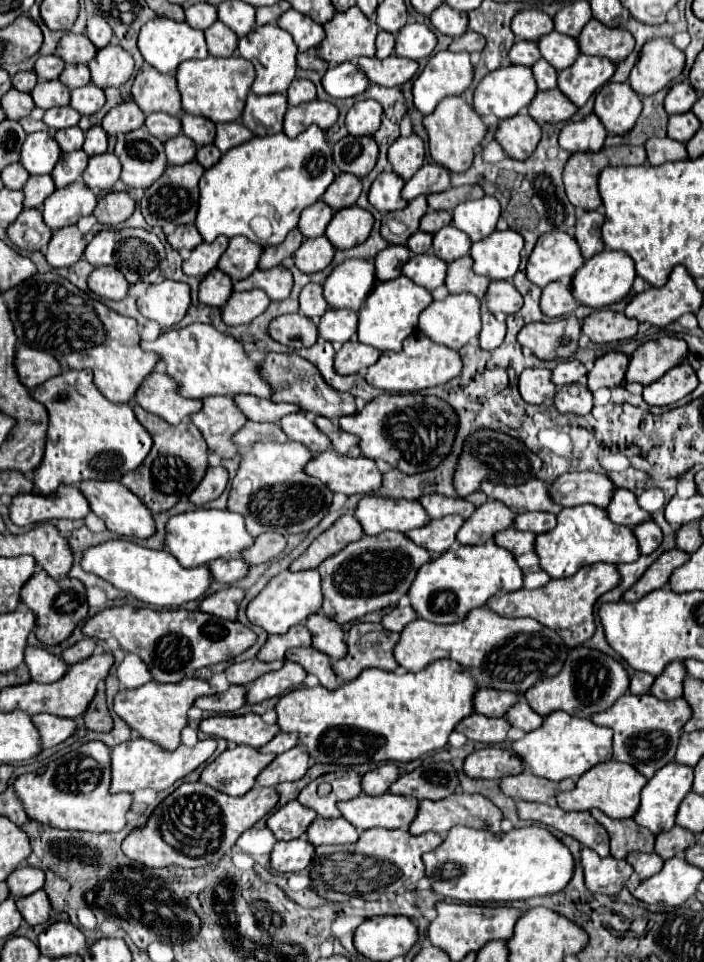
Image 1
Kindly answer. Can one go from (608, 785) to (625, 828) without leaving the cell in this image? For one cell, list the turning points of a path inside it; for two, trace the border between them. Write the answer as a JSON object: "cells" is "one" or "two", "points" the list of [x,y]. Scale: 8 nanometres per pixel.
{"cells":"two","points":[[590,812],[592,809],[598,808],[600,811],[603,811],[606,815],[608,815],[608,817],[614,819],[633,818]]}

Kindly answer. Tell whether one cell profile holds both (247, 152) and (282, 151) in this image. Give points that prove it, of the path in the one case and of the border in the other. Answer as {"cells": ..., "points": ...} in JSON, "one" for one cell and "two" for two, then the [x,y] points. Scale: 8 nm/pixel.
{"cells":"one","points":[[259,156]]}

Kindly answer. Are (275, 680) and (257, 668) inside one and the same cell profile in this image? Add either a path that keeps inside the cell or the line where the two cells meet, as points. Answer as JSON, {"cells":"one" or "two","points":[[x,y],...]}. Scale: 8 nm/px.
{"cells":"two","points":[[246,686],[253,683],[254,679],[257,679],[260,675],[281,669],[284,660]]}

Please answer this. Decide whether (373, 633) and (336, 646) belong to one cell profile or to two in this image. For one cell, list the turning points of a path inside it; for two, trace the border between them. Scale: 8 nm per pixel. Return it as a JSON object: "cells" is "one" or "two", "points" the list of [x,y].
{"cells":"two","points":[[332,661],[342,659],[342,657],[345,657],[347,655],[348,646],[345,640],[346,635]]}

